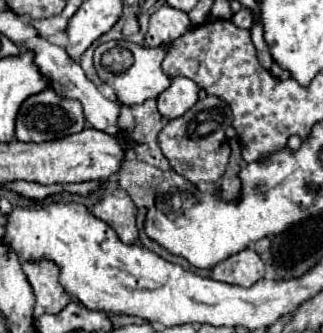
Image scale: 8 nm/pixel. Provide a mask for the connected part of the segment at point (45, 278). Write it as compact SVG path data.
M24 261L22 267L36 293L34 317L44 313L60 313L72 301L58 281L58 265L54 265L54 261Z

